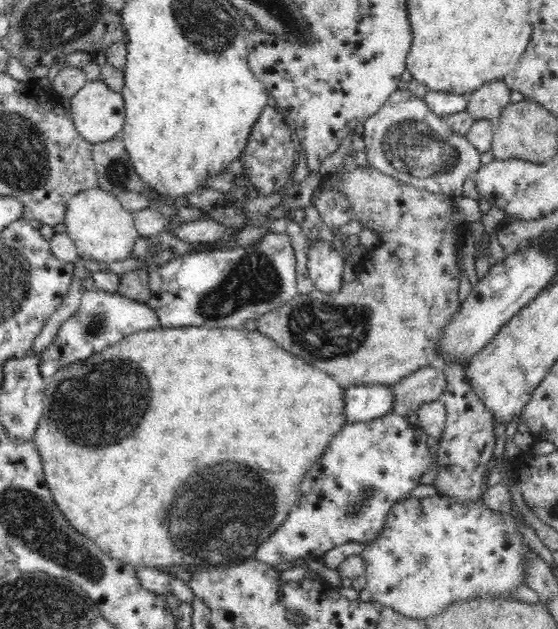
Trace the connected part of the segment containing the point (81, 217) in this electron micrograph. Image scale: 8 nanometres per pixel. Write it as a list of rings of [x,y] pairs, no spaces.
[[[88,188],[75,194],[65,214],[66,233],[74,242],[83,261],[118,262],[130,258],[140,233],[135,227],[133,214],[126,210],[114,194],[98,188]]]

